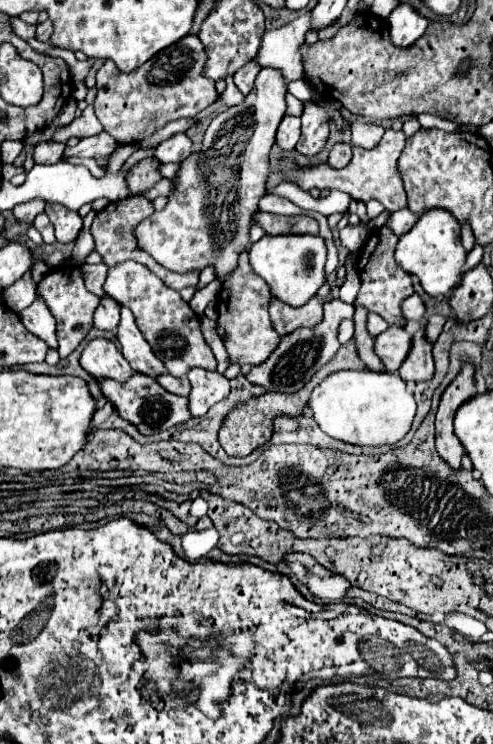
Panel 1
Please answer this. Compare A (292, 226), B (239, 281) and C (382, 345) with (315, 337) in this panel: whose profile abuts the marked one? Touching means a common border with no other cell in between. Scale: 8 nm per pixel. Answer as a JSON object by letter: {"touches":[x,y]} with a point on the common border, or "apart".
{"A":"apart","B":{"touches":[267,358]},"C":"apart"}

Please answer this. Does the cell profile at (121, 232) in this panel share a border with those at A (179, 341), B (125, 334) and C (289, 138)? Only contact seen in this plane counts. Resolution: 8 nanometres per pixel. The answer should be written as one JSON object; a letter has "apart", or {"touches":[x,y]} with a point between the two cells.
{"A":{"touches":[150,270]},"B":"apart","C":"apart"}

